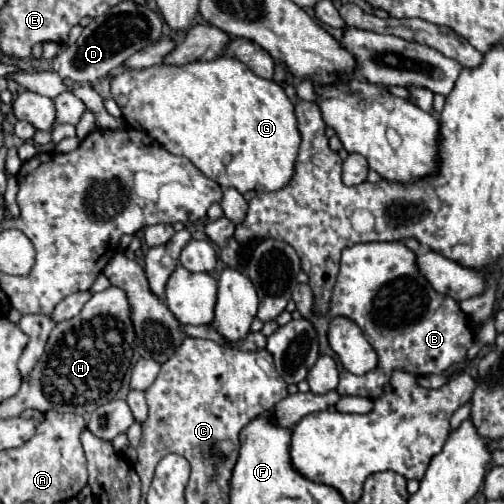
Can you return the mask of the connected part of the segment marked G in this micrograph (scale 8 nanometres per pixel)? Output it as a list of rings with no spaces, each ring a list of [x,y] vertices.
[[[216,58],[210,62],[188,62],[184,66],[172,66],[172,64],[158,64],[158,66],[150,66],[150,68],[142,68],[142,70],[134,70],[134,68],[126,68],[124,72],[120,72],[118,76],[112,78],[110,82],[110,92],[112,98],[116,100],[116,104],[122,110],[122,116],[130,122],[138,122],[154,140],[158,140],[168,152],[172,154],[180,154],[186,156],[206,178],[218,182],[222,188],[236,188],[238,192],[248,192],[248,190],[280,190],[282,186],[286,186],[286,182],[290,180],[290,174],[294,174],[294,158],[298,154],[298,146],[300,146],[300,134],[296,128],[296,116],[294,116],[294,104],[292,100],[286,96],[284,88],[272,80],[264,80],[258,78],[244,62],[236,60],[236,58]]]

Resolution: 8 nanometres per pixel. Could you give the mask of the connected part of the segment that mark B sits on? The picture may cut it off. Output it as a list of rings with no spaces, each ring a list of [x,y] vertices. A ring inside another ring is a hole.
[[[366,242],[344,248],[332,294],[332,308],[326,314],[314,314],[314,294],[308,284],[298,284],[292,290],[292,300],[296,302],[300,314],[314,324],[320,338],[320,354],[330,354],[336,358],[326,337],[328,322],[334,316],[348,316],[356,320],[356,324],[364,330],[368,342],[378,352],[378,368],[366,372],[364,376],[350,374],[338,362],[340,384],[336,390],[342,396],[350,394],[378,398],[390,380],[392,370],[408,370],[418,376],[448,372],[454,364],[466,360],[466,352],[474,342],[472,322],[468,324],[468,318],[456,300],[438,294],[428,284],[416,266],[416,254],[406,248],[404,242]]]

